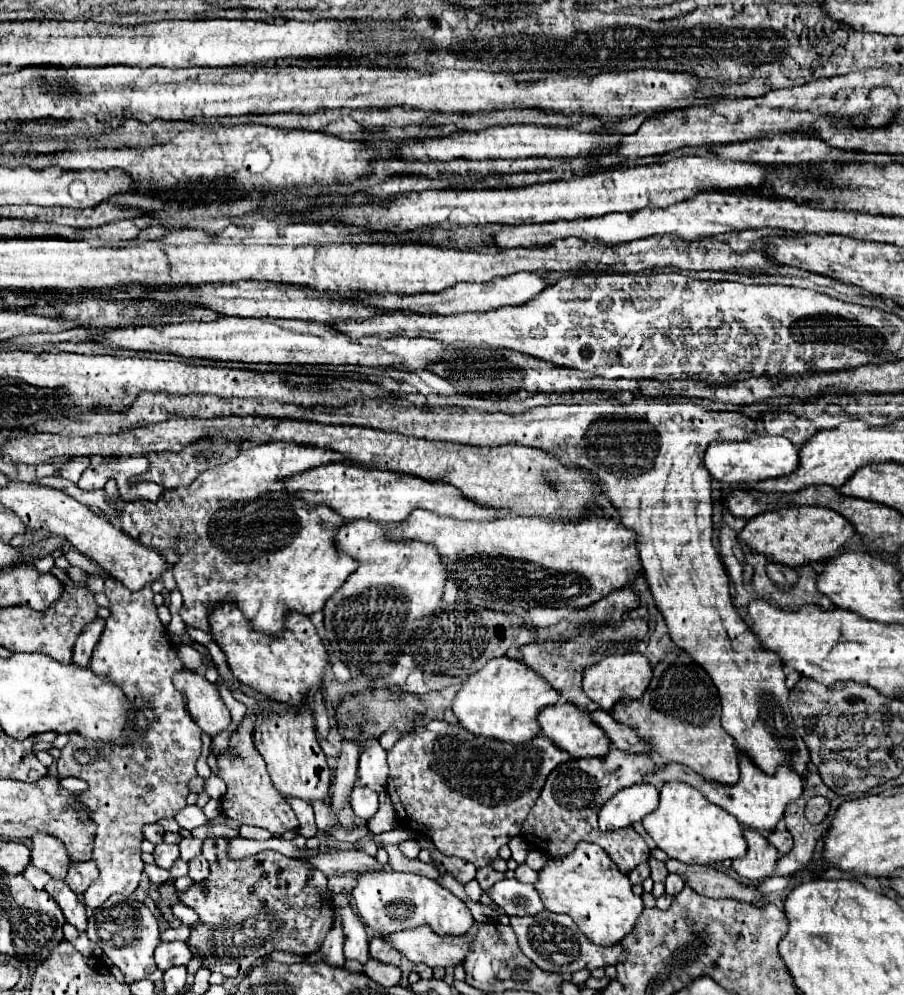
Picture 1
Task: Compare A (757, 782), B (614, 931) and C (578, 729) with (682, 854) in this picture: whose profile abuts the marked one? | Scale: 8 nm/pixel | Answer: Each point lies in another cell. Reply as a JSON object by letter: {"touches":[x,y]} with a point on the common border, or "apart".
{"A":{"touches":[706,799]},"B":"apart","C":"apart"}

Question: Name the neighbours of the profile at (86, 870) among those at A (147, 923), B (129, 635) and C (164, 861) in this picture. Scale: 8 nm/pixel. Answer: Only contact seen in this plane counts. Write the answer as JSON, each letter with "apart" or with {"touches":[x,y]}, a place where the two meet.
{"A":"apart","B":{"touches":[96,876]},"C":"apart"}

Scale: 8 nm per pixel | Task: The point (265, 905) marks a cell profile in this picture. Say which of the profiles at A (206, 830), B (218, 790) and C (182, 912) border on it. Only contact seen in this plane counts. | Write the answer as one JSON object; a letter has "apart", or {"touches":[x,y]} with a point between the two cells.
{"A":{"touches":[215,837]},"B":"apart","C":{"touches":[194,911]}}

